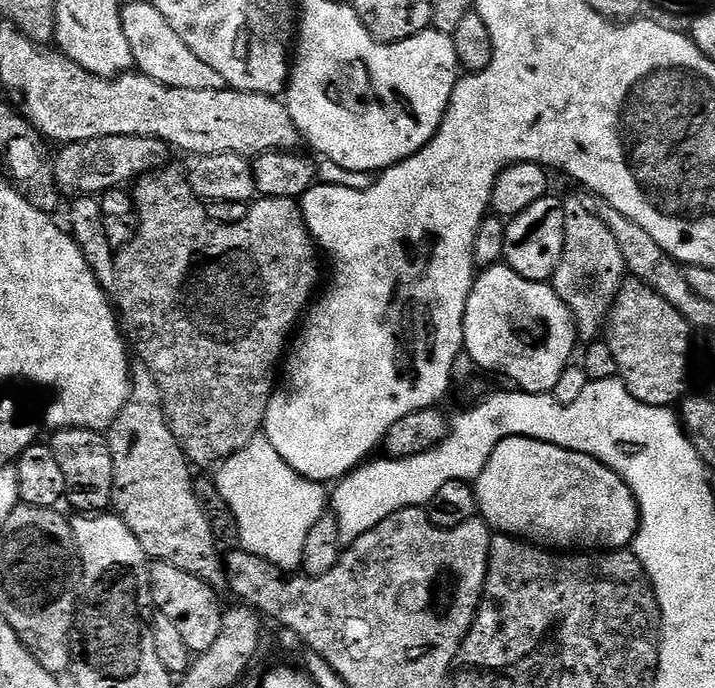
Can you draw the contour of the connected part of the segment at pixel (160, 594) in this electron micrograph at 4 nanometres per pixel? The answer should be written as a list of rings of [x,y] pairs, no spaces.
[[[161,560],[149,567],[148,581],[155,611],[166,614],[166,618],[174,622],[182,642],[186,642],[193,654],[210,650],[210,646],[214,646],[214,641],[218,639],[218,630],[222,630],[224,617],[220,600],[216,597],[217,589],[202,578],[194,578],[194,574],[186,574],[186,570],[178,570],[178,566],[170,566]]]

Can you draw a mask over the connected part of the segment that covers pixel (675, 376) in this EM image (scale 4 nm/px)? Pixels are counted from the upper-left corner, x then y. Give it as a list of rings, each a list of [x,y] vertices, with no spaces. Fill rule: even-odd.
[[[628,278],[616,291],[606,321],[606,341],[617,362],[618,378],[643,405],[673,407],[687,395],[692,335],[688,319],[646,282]]]

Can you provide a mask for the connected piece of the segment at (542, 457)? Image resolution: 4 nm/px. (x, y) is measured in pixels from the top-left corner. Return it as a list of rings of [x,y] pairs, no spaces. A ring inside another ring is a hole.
[[[515,436],[514,438],[506,438],[502,442],[498,442],[498,446],[494,450],[494,454],[490,454],[482,474],[476,477],[474,487],[476,489],[479,515],[487,520],[497,533],[515,536],[549,550],[624,550],[635,540],[636,531],[640,528],[640,508],[636,504],[636,499],[630,490],[630,486],[626,486],[626,482],[617,472],[610,470],[592,456],[587,456],[574,450],[566,450],[562,446],[554,446],[534,438]]]

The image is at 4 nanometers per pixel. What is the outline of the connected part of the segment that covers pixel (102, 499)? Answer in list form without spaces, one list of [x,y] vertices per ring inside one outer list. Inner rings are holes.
[[[62,428],[51,435],[52,453],[66,478],[67,503],[72,503],[80,514],[103,513],[111,505],[114,490],[114,458],[110,454],[107,435],[85,428]]]

